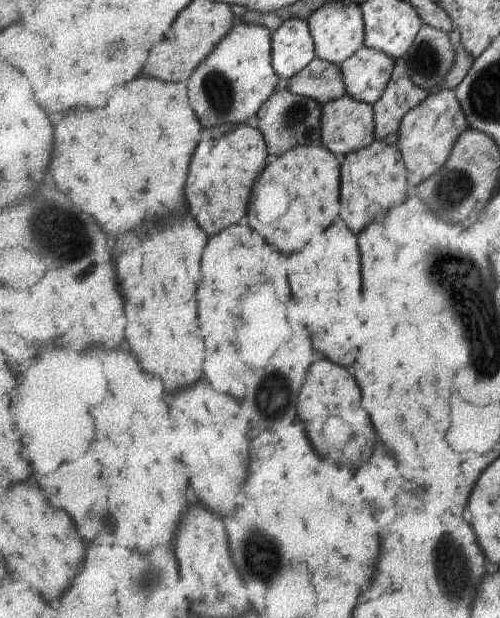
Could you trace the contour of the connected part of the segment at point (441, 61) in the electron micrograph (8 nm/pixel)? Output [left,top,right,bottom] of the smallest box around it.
[406,24,456,90]

